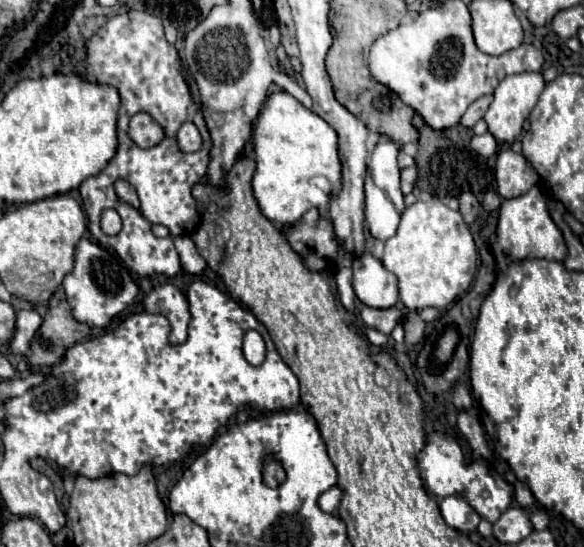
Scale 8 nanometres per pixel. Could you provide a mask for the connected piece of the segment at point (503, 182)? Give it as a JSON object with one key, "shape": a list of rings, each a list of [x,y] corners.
{"shape":[[[504,149],[496,159],[496,185],[498,193],[504,199],[524,195],[532,185],[538,183],[536,171],[528,165],[526,157],[514,153],[512,149]]]}

